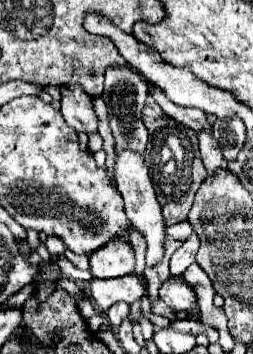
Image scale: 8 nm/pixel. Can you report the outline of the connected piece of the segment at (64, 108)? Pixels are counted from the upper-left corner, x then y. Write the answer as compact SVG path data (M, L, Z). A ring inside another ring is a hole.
M63 85L61 89L61 115L67 125L77 133L97 131L97 115L91 105L91 97L81 89L81 85Z

